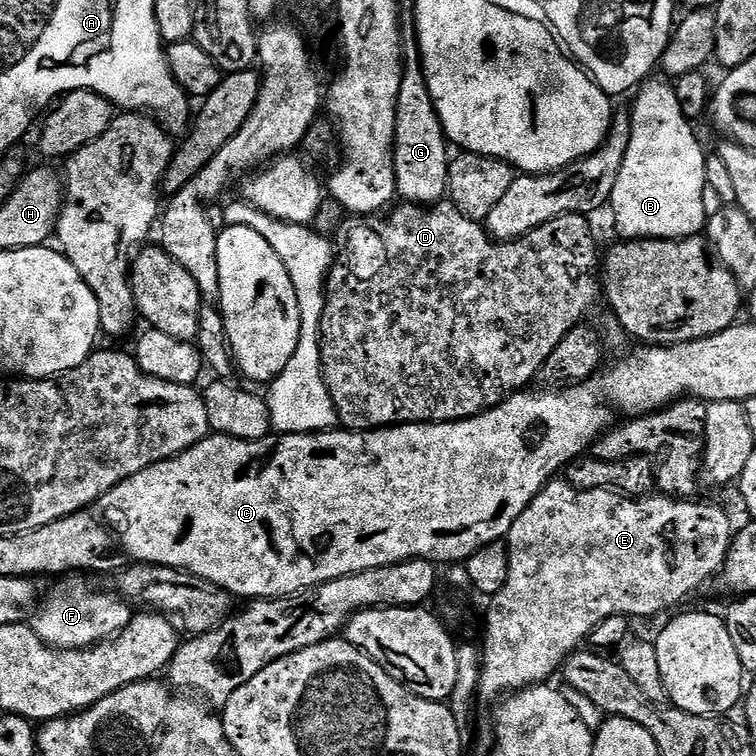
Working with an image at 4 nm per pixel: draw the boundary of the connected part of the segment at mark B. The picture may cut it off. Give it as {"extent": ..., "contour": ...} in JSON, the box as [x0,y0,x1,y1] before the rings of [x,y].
{"extent":[610,78,708,240],"contour":[[[649,78],[640,85],[635,93],[636,101],[630,107],[630,115],[632,118],[632,141],[630,142],[630,150],[626,150],[625,161],[622,162],[621,172],[618,174],[617,185],[614,186],[612,199],[610,201],[610,209],[616,215],[616,228],[620,231],[619,239],[625,240],[684,240],[687,236],[698,236],[705,231],[708,223],[706,210],[702,206],[703,188],[708,186],[706,178],[706,166],[708,165],[708,156],[704,148],[700,145],[700,140],[696,137],[693,121],[686,118],[686,114],[682,114],[682,106],[678,102],[678,94],[675,87],[667,79]]]}

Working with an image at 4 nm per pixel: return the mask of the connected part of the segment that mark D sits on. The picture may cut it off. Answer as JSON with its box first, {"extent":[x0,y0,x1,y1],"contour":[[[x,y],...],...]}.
{"extent":[320,202,598,432],"contour":[[[404,202],[400,206],[393,207],[383,218],[361,219],[357,223],[360,225],[349,234],[344,253],[341,256],[339,253],[328,274],[328,287],[324,293],[326,306],[320,319],[320,365],[326,390],[336,407],[337,421],[349,432],[370,432],[373,428],[390,428],[394,424],[445,424],[487,412],[512,393],[527,389],[531,385],[528,383],[537,379],[540,367],[546,358],[550,358],[558,342],[562,342],[562,338],[585,319],[584,315],[591,310],[596,296],[598,300],[596,236],[592,233],[592,220],[587,215],[566,213],[517,240],[499,243],[489,237],[481,221],[466,218],[466,214],[459,212],[451,202],[431,206]]]}

